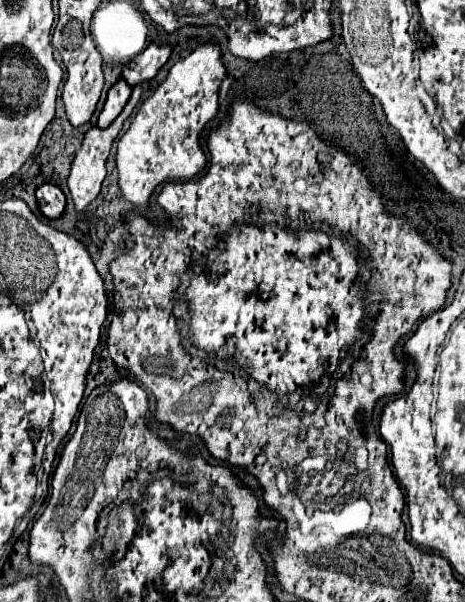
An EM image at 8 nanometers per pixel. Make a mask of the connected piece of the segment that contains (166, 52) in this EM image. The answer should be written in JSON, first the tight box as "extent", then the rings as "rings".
{"extent":[121,43,171,85],"rings":[[[151,43],[143,53],[139,53],[131,63],[129,63],[129,69],[125,69],[121,73],[121,77],[131,85],[139,85],[139,83],[145,83],[145,81],[151,81],[157,71],[167,63],[171,55],[171,47],[169,45],[155,45]]]}

